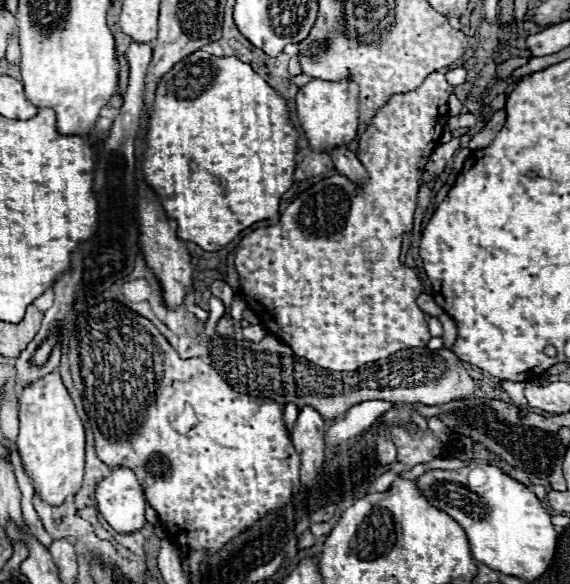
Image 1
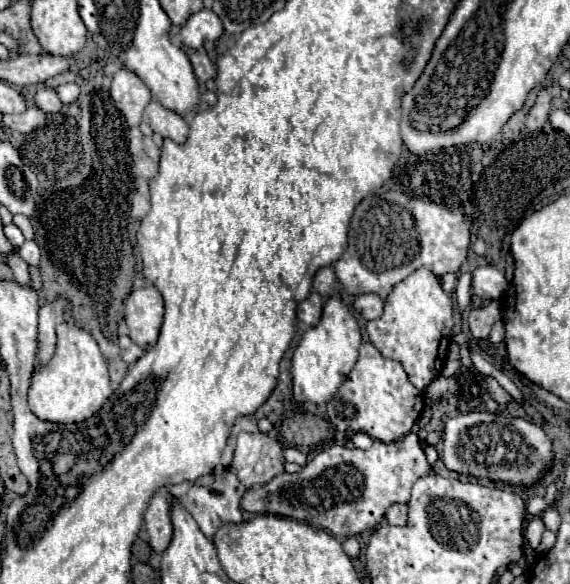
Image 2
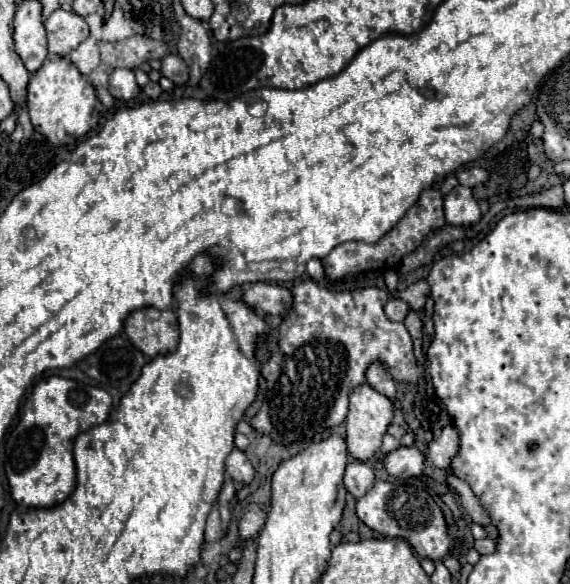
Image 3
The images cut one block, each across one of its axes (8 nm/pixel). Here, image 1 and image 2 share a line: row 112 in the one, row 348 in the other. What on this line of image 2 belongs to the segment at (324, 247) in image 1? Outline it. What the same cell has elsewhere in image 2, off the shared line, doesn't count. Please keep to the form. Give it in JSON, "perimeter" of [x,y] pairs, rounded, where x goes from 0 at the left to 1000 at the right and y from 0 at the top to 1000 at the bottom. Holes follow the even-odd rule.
{"perimeter":[[[730,462],[691,490],[677,510],[670,541],[642,551],[642,568],[663,603],[674,613],[698,616],[719,654],[733,668],[744,668],[758,647],[772,644],[782,623],[793,555],[793,510],[775,497],[772,476],[758,476],[751,462]]]}

